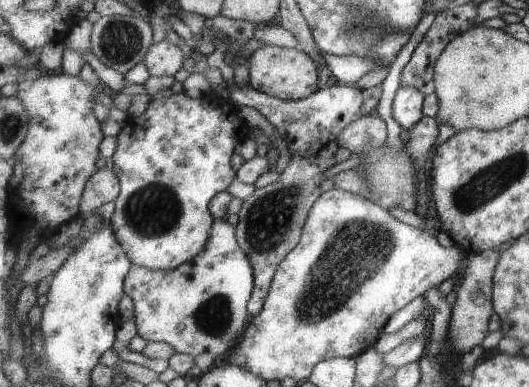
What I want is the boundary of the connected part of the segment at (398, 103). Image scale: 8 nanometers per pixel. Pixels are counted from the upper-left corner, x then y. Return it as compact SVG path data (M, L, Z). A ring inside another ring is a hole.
M400 86L393 100L393 116L402 129L411 130L426 114L426 95L413 86Z

